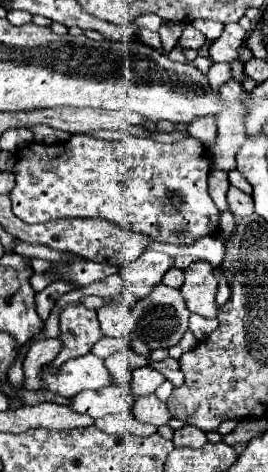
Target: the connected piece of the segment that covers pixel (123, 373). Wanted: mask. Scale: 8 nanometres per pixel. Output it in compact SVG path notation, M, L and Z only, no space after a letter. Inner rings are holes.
M126 345L120 351L112 353L104 363L106 363L106 367L112 375L114 385L126 385L126 383L132 381L132 371L136 367L144 367L144 365L150 363L150 353L140 355L132 347Z

